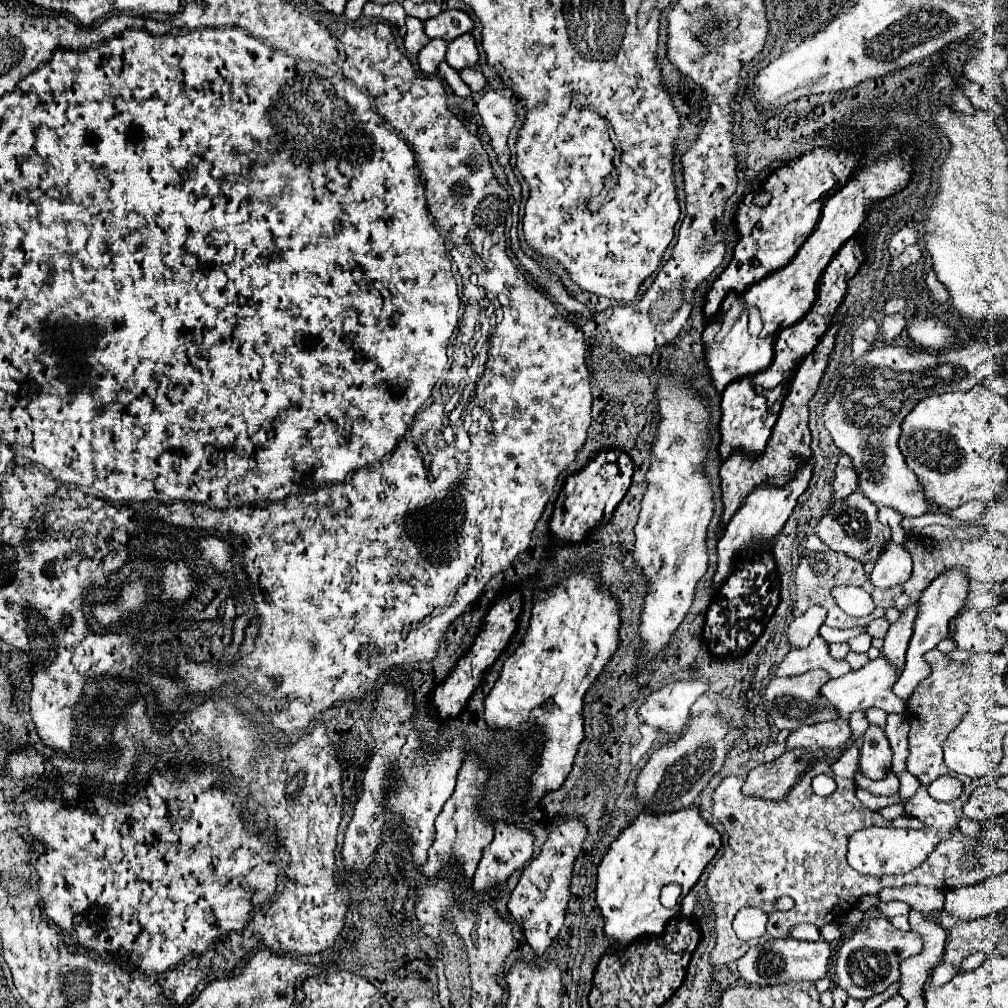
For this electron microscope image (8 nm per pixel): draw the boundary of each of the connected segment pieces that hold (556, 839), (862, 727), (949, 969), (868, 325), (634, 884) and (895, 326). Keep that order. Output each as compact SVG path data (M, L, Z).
M567 817L561 821L555 831L549 833L549 839L543 843L539 855L523 869L523 875L509 899L509 911L515 923L523 925L523 933L529 945L537 955L543 955L551 941L557 937L563 927L563 915L571 899L571 873L573 863L581 851L581 843L587 835L587 827L579 817Z
M855 711L855 713L851 713L851 717L849 717L849 725L851 725L851 729L853 729L853 735L855 735L855 737L861 737L863 731L867 731L869 721L867 721L867 717L865 717L863 711Z
M941 961L941 963L933 969L929 985L943 985L943 983L947 983L953 975L955 975L955 967L949 965L949 963L945 963L945 961Z
M861 321L859 325L857 325L857 329L855 329L855 337L863 337L865 341L869 341L869 343L875 343L875 335L877 335L877 323L875 321Z
M699 805L659 817L643 811L611 843L597 873L597 905L605 917L605 935L611 945L625 947L641 935L659 935L679 913L677 907L665 909L661 905L661 889L669 883L679 883L683 887L681 897L685 897L721 847L719 831L699 813Z
M887 315L883 319L883 325L879 329L879 339L881 341L893 341L895 337L901 335L901 331L905 329L907 321L905 321L905 315Z

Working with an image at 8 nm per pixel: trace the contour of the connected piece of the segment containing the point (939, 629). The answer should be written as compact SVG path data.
M963 567L943 571L943 575L939 575L935 581L931 581L931 585L923 591L923 595L919 599L919 615L915 619L913 637L911 637L911 643L907 649L907 663L905 663L905 671L903 671L903 673L909 673L909 681L919 683L925 677L929 677L929 665L923 659L923 655L927 651L931 651L933 647L937 647L937 643L941 639L949 637L949 621L963 609L967 593L969 593L969 577Z

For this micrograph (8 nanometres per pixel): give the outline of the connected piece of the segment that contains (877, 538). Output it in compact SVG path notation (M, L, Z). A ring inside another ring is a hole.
M855 491L847 499L843 499L843 503L835 501L831 505L825 517L817 523L815 533L829 549L843 553L861 563L875 563L879 555L885 551L885 543L887 543L887 539L883 539L881 535L883 529L885 527L877 519L877 507L867 497L863 497L861 491Z

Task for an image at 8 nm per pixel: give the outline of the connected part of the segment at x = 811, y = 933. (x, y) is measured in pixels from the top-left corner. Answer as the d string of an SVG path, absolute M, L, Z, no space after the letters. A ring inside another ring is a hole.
M795 925L795 927L789 931L789 937L807 939L807 941L817 941L817 939L821 939L819 929L817 929L815 925Z

